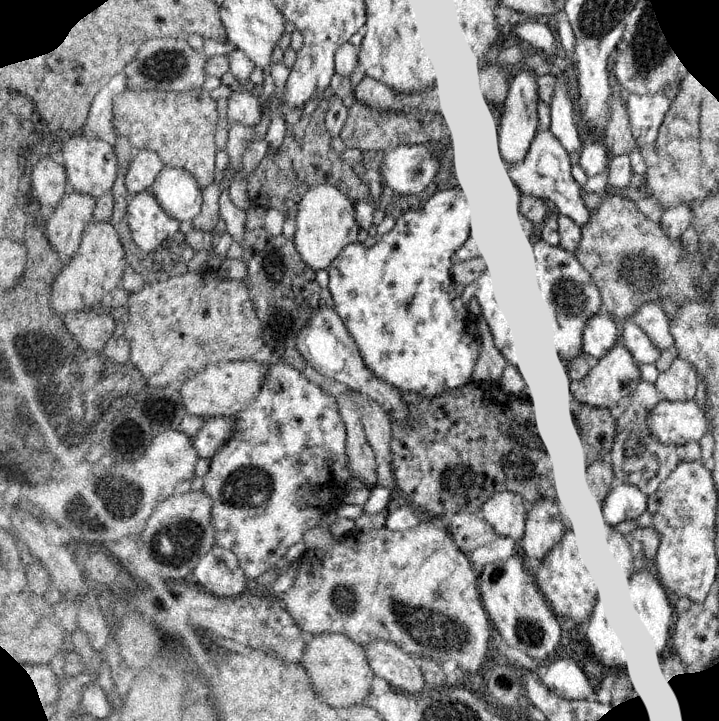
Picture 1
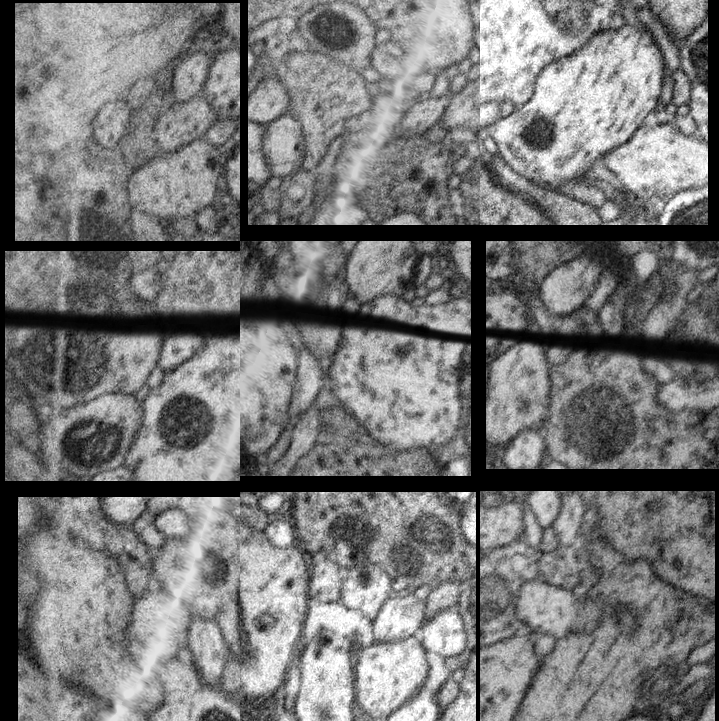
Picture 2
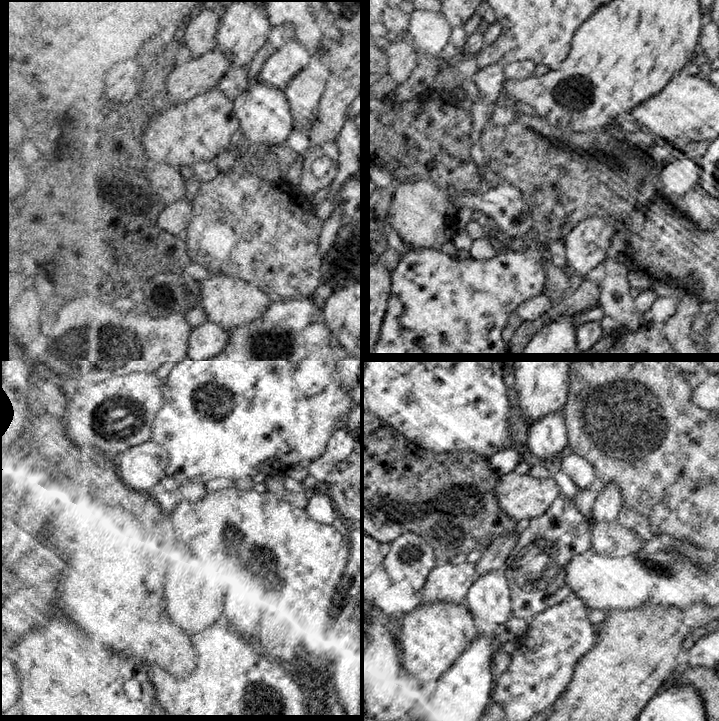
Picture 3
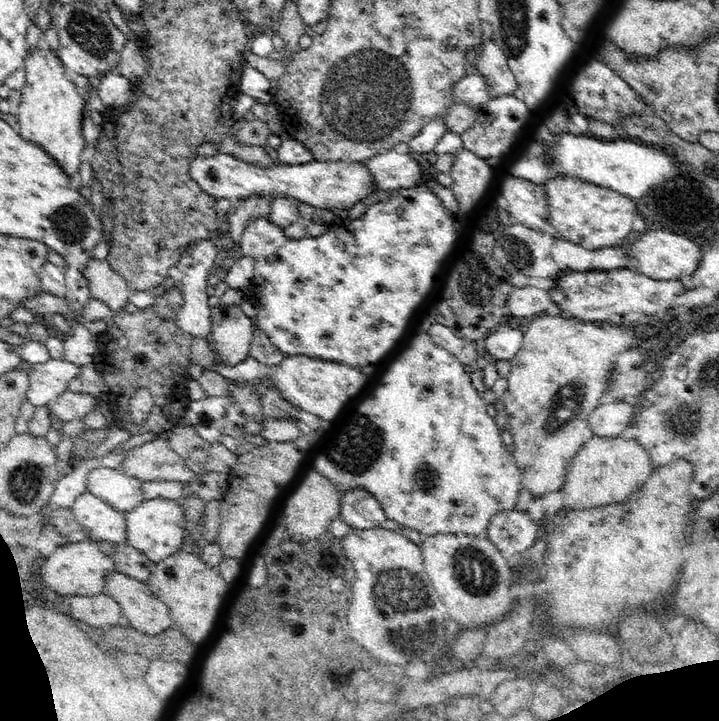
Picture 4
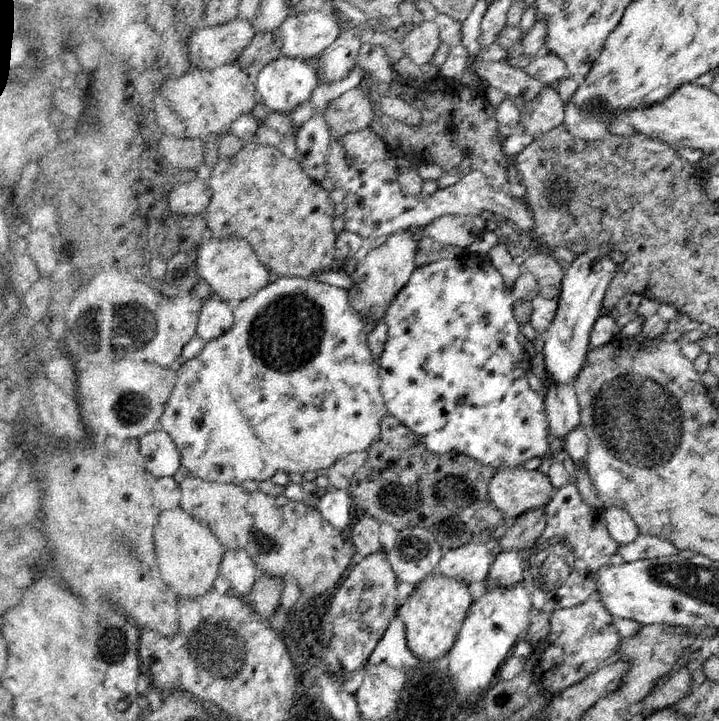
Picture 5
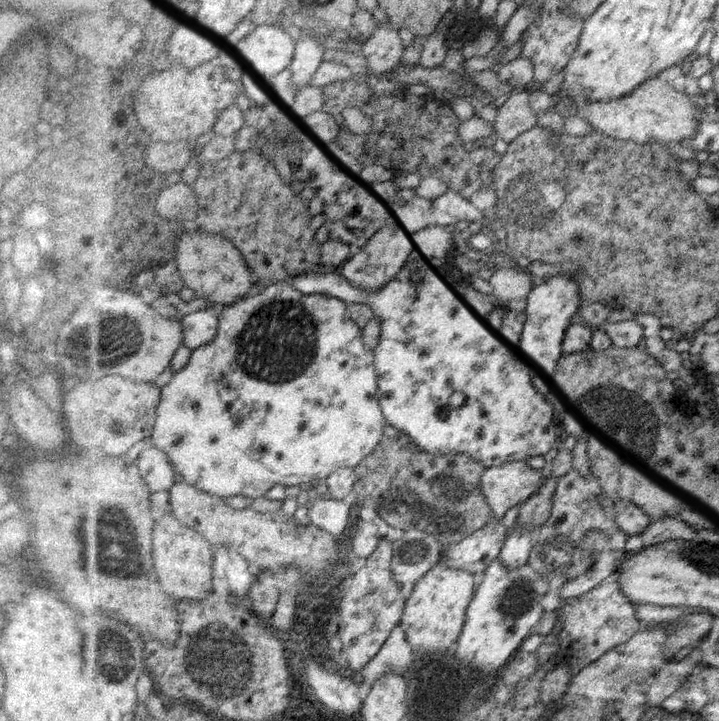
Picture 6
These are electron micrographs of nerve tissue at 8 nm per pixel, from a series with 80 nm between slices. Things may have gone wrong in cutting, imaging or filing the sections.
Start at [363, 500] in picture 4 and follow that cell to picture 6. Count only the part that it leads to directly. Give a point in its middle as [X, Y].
[201, 328]

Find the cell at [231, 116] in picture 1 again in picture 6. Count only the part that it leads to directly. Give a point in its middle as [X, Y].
[383, 51]

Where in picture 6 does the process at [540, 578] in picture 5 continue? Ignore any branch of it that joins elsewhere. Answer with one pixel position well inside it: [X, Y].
[580, 549]

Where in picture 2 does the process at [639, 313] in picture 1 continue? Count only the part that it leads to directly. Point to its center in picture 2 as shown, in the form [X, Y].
[568, 524]

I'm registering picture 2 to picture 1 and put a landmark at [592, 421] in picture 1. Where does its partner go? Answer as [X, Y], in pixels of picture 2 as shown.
[466, 556]

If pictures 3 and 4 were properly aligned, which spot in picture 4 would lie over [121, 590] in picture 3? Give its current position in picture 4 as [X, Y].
[637, 539]

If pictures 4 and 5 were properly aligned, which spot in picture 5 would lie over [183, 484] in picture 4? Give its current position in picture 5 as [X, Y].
[320, 132]

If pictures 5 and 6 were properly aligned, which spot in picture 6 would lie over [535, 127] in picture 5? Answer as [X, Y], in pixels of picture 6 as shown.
[503, 137]

